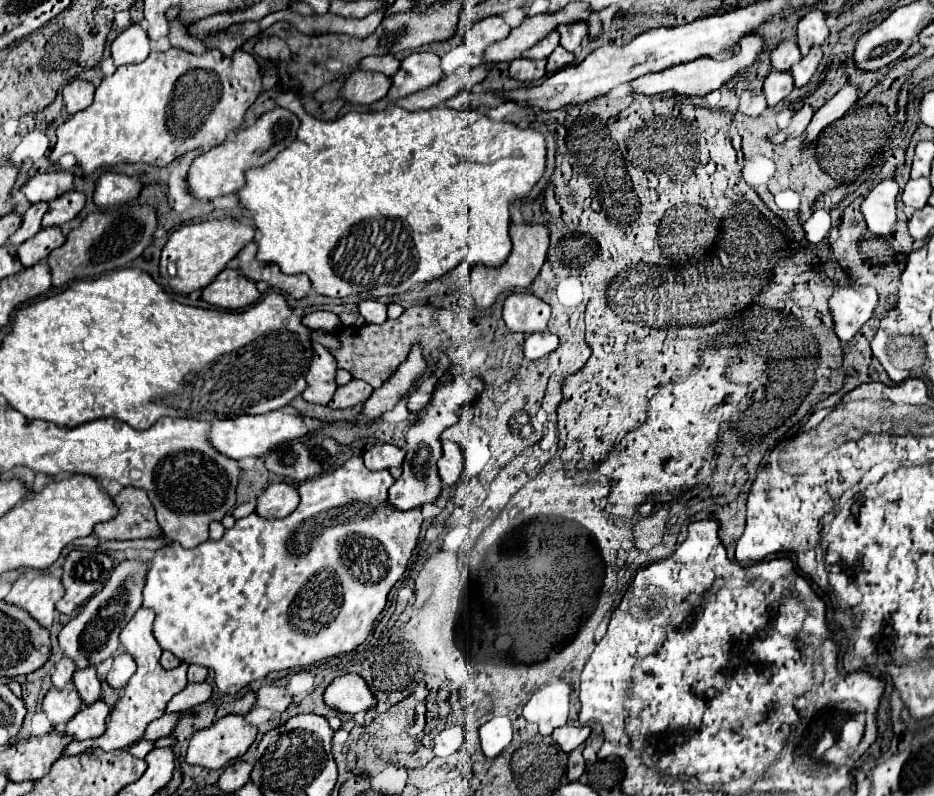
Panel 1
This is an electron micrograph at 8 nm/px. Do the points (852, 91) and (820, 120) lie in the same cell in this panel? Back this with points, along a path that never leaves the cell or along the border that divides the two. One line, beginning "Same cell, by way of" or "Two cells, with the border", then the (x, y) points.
Same cell, by way of (836, 107)

